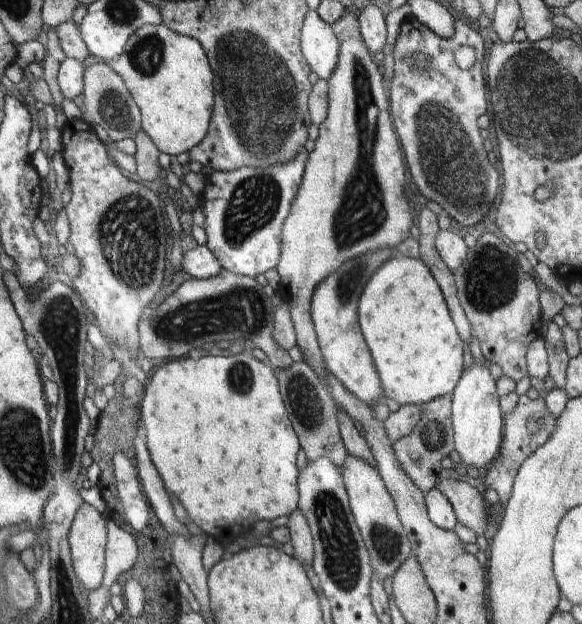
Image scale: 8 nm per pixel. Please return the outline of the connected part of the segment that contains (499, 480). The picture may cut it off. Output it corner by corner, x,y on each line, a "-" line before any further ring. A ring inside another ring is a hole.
520,395
518,397
518,404
515,411
511,414
504,415
503,437
501,440
499,453
488,463
485,470
481,473
483,479
485,478
485,487
497,491
499,501
507,503
511,497
513,482
517,475
521,464
541,447
555,431
557,420
551,412
546,408
543,398
532,400
527,395
-
533,416
539,416
541,422
541,429
536,434
531,434
528,431
526,421

